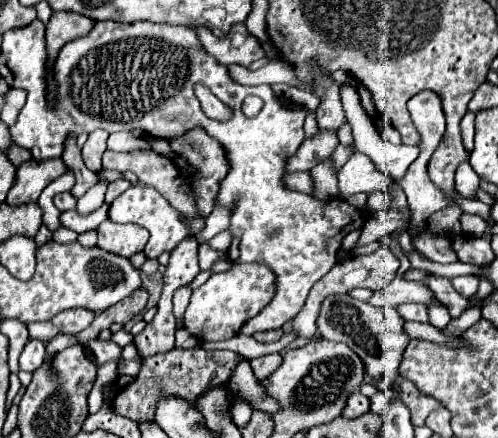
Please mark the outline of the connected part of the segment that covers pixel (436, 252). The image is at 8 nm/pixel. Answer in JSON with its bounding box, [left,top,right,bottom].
[413,232,458,264]

